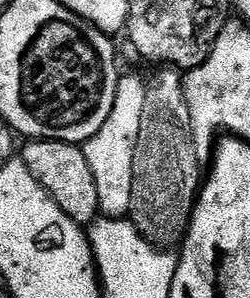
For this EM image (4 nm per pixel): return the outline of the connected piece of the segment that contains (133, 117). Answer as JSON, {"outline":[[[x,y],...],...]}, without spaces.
{"outline":[[[122,75],[117,81],[115,106],[108,120],[99,131],[84,144],[85,157],[98,187],[100,213],[109,218],[121,218],[130,213],[131,190],[134,189],[134,146],[138,142],[142,126],[143,107],[146,105],[148,87],[133,75]]]}

